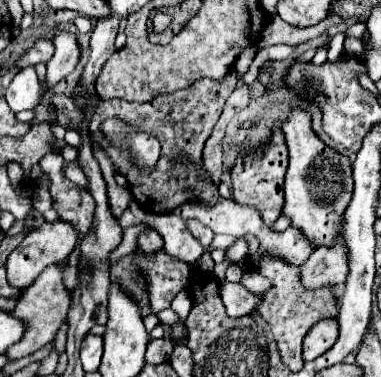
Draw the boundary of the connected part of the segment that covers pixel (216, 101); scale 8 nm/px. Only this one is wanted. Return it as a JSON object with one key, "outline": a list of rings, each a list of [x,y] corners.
{"outline":[[[232,67],[222,81],[200,79],[192,83],[192,87],[188,89],[158,95],[148,103],[134,103],[134,101],[130,103],[122,99],[110,99],[98,103],[90,123],[90,133],[94,139],[96,139],[96,127],[104,119],[120,117],[120,119],[128,119],[128,123],[136,123],[136,127],[144,127],[144,131],[154,131],[154,135],[162,141],[162,155],[152,175],[136,175],[136,171],[132,171],[132,167],[128,167],[128,163],[124,161],[114,165],[116,173],[128,179],[128,189],[140,207],[144,207],[150,213],[170,213],[192,197],[186,195],[190,191],[198,191],[200,199],[208,205],[218,201],[220,197],[218,185],[212,183],[210,177],[202,171],[202,149],[204,149],[204,141],[210,137],[212,127],[216,125],[224,109],[226,99],[234,89],[236,89],[236,71]]]}

